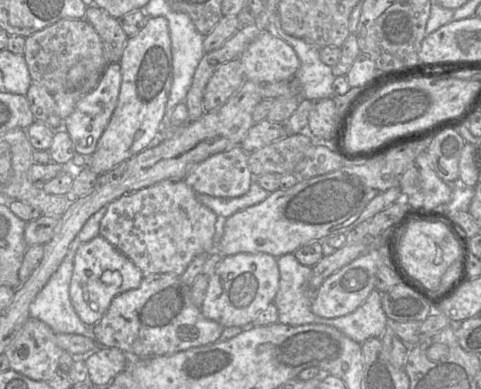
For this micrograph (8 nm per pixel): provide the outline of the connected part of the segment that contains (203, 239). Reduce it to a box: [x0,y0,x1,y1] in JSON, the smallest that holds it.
[100,180,219,277]

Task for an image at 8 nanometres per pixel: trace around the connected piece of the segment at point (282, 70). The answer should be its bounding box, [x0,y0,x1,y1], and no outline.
[239,30,300,84]

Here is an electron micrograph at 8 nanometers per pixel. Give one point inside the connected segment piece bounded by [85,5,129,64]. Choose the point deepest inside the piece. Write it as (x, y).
(113, 38)

